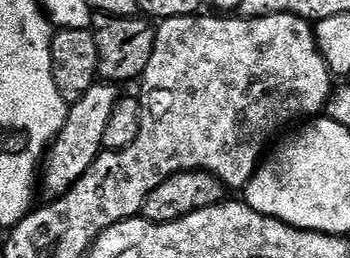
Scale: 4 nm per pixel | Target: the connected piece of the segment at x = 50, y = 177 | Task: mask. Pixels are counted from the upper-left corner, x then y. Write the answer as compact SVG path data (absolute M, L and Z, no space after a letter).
M97 83L86 91L77 101L71 102L68 120L64 122L62 131L55 141L48 146L47 154L42 162L42 193L45 198L55 199L66 195L82 175L94 163L96 156L104 149L102 135L110 124L110 115L114 115L114 107L122 93L112 83Z

